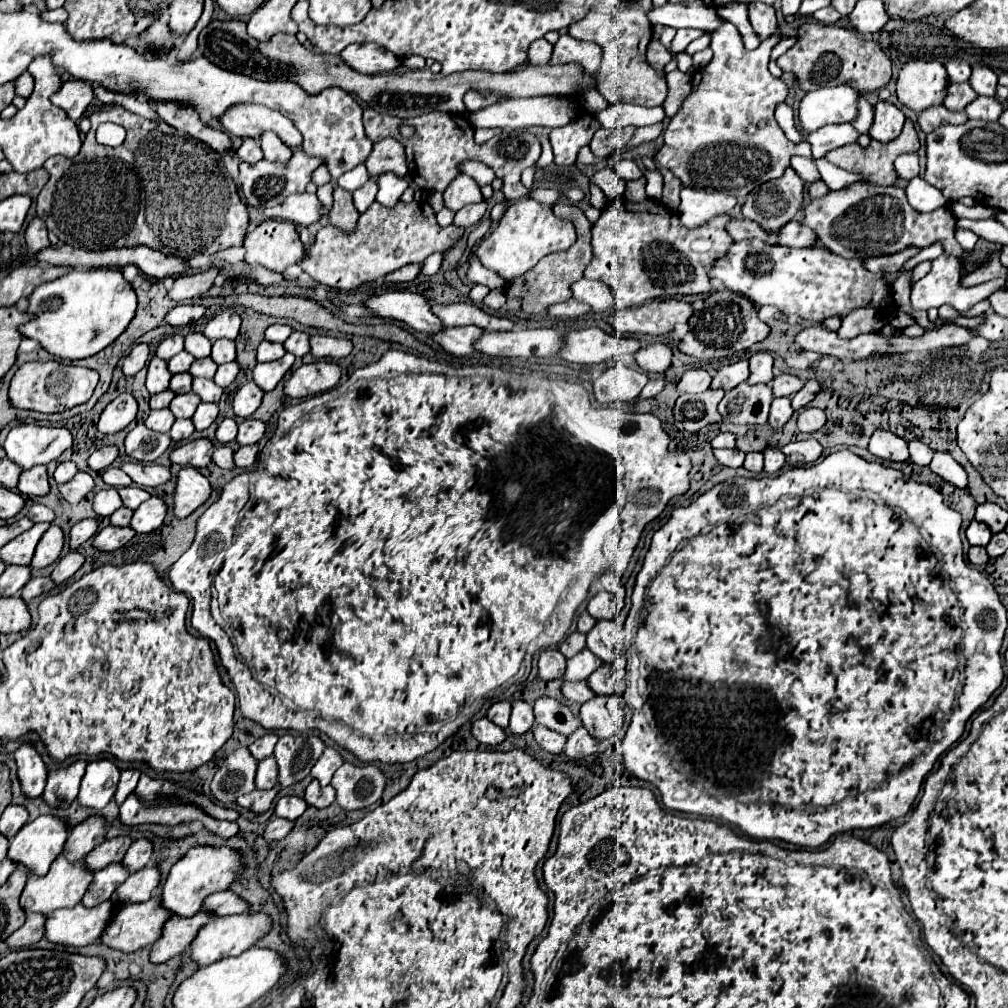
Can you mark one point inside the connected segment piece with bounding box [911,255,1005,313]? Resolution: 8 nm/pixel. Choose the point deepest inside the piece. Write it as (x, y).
(942, 284)

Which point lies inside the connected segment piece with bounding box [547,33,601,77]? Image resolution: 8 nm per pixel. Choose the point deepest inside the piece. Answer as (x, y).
(567, 50)

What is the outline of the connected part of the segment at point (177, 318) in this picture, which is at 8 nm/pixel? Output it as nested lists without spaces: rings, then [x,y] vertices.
[[[179,305],[165,315],[165,323],[171,327],[183,327],[203,317],[203,313],[205,313],[205,307],[201,305]]]

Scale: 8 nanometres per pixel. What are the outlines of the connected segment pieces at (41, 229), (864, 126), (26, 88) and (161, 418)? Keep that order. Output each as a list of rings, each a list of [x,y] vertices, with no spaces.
[[[33,217],[25,229],[25,239],[27,239],[27,247],[31,249],[31,253],[39,253],[41,249],[47,249],[49,239],[47,239],[45,221],[41,221],[39,217]]]
[[[863,96],[859,98],[857,106],[859,113],[851,124],[860,134],[864,134],[869,131],[873,124],[874,110],[873,106]]]
[[[23,73],[17,81],[15,81],[15,93],[19,95],[19,97],[29,97],[31,95],[31,89],[33,89],[33,79],[31,79],[31,75],[29,73]]]
[[[161,409],[161,411],[151,411],[149,417],[145,419],[145,425],[157,433],[169,433],[173,421],[175,417],[169,413],[169,409]]]

